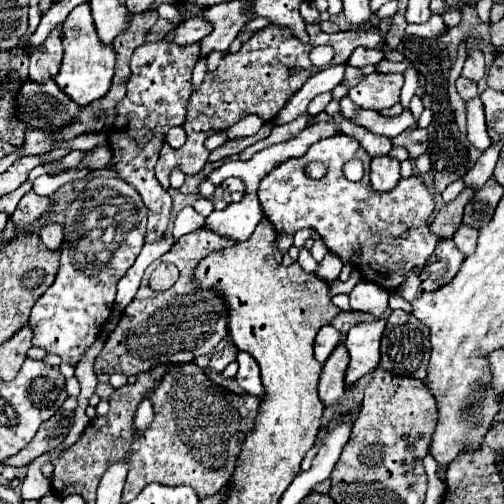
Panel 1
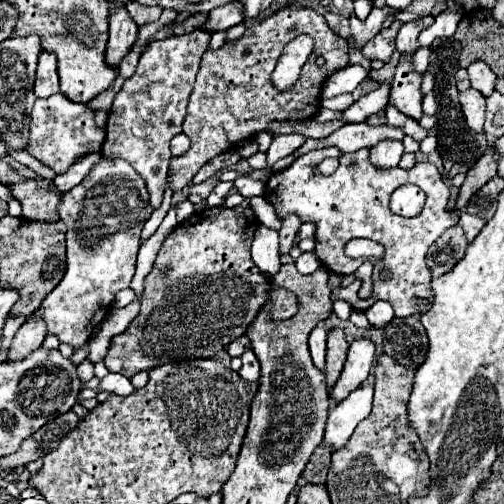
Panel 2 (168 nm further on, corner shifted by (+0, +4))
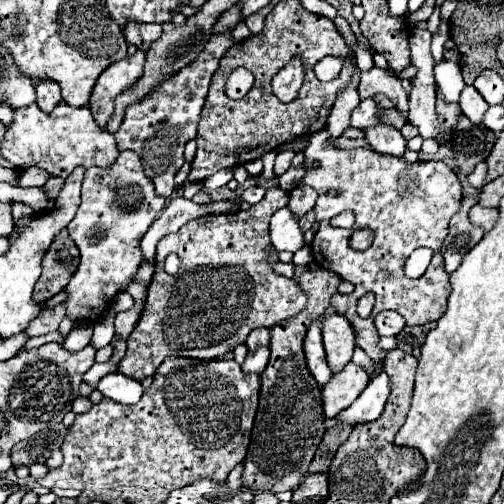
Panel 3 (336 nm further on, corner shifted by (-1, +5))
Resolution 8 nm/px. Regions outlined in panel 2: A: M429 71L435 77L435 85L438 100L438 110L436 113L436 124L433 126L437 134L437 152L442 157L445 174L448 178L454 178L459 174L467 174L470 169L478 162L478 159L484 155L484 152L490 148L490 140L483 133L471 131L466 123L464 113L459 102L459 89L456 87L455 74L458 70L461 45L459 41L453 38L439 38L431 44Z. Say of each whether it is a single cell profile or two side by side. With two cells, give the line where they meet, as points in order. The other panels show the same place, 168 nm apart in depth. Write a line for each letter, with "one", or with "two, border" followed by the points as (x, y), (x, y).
A: one

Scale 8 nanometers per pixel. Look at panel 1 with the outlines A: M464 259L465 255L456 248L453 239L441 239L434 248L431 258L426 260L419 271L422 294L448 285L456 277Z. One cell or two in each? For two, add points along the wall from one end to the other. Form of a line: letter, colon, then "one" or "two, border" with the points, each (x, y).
A: one

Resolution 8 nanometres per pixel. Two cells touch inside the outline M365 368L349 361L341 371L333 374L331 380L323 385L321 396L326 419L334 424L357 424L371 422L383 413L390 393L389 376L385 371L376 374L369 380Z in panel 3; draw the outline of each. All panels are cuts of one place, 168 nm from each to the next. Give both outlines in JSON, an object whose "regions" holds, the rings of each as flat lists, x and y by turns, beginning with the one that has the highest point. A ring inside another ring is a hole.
{"regions":[[[349,361,341,371,333,374,321,391,326,419,333,421,340,411,349,408,349,405,353,404,354,400,365,390,369,379,365,368,353,361]],[[385,371,376,374,369,380,365,390,361,392,353,404,349,405,333,419,334,424,357,424,371,422,383,413,390,393,389,376]]]}

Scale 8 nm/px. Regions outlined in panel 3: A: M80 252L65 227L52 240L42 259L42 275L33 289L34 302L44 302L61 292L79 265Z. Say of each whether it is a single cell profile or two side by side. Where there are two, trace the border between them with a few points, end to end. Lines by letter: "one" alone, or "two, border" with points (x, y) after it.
A: one

